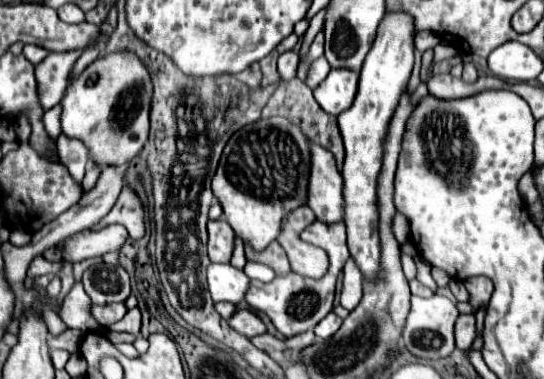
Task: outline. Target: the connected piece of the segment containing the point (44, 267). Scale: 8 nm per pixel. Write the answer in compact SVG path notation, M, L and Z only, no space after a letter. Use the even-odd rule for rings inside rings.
M36 257L36 259L30 263L30 269L27 271L27 276L24 281L25 288L31 290L34 277L44 275L44 273L54 273L54 275L56 275L56 273L60 271L60 267L62 267L62 263L50 263L50 261L46 261L44 257Z

